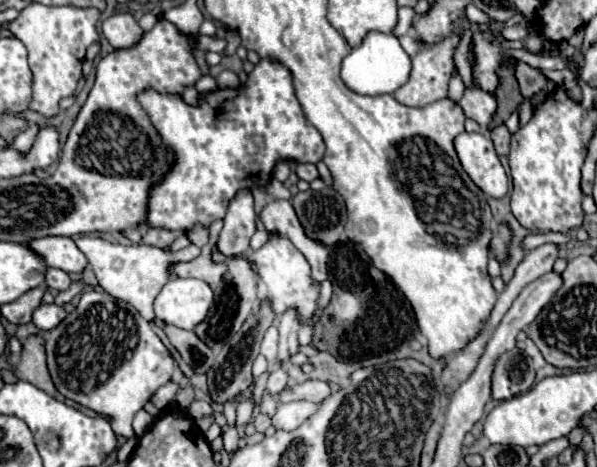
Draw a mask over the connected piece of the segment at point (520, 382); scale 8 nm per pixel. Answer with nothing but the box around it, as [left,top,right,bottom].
[493,349,535,401]

